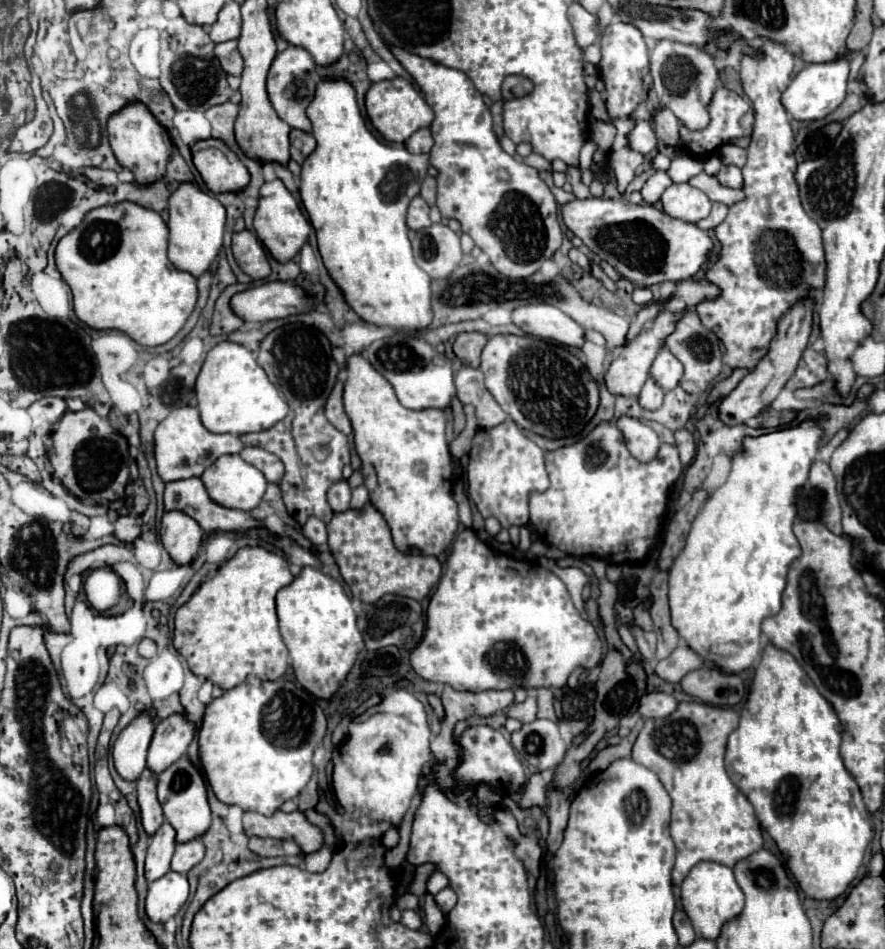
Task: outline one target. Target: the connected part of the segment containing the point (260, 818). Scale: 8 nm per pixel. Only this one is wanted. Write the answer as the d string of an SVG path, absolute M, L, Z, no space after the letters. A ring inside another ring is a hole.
M247 811L243 815L243 829L251 837L273 837L273 839L289 839L295 841L303 853L313 853L323 847L323 835L317 827L313 827L301 811L283 813L275 811L265 817L261 813Z

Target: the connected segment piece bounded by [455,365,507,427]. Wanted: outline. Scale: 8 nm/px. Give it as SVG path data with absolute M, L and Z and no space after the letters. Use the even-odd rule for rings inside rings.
M463 365L455 375L457 397L463 405L473 405L481 427L495 427L507 419L505 411L493 399L493 395L483 385L483 373L479 369Z

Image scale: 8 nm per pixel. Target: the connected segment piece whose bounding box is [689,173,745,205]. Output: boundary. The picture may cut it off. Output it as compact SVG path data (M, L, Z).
M699 173L695 177L689 179L689 185L705 191L709 195L711 201L721 201L725 205L733 205L737 201L741 201L745 197L743 189L729 189L729 187L723 187L715 177L707 175L707 173Z

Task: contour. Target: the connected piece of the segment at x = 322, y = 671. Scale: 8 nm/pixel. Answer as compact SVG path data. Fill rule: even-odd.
M303 567L293 583L277 593L275 603L279 629L289 649L297 681L315 697L329 699L345 681L357 653L363 649L363 637L357 629L351 599L345 595L339 581L323 575L315 567Z

